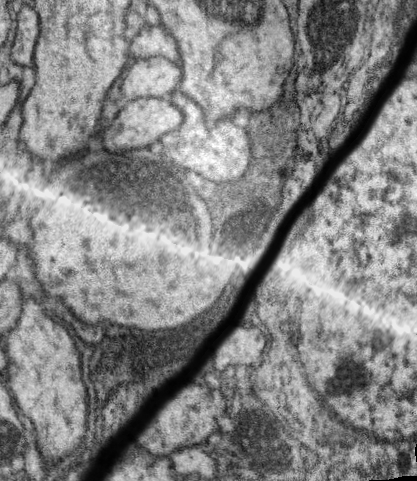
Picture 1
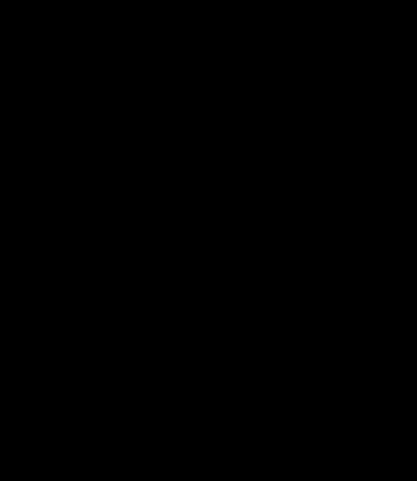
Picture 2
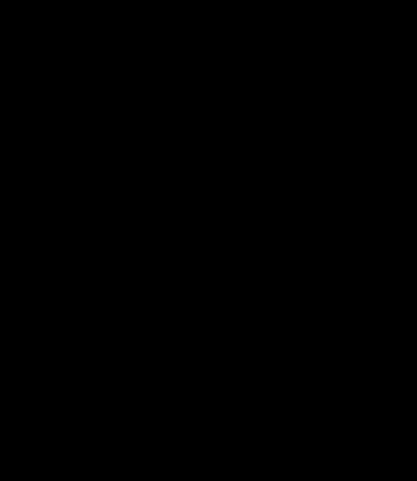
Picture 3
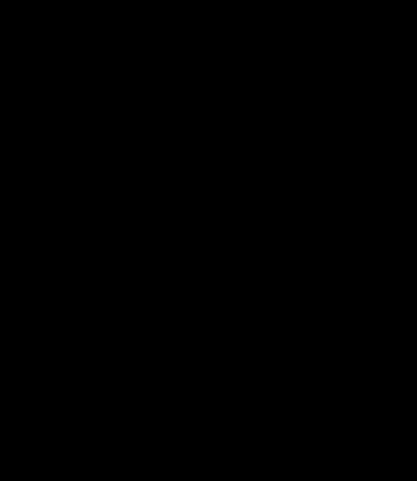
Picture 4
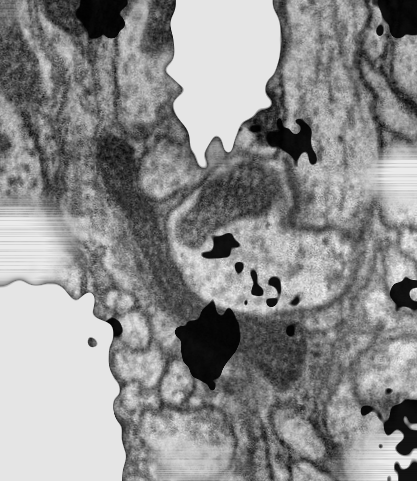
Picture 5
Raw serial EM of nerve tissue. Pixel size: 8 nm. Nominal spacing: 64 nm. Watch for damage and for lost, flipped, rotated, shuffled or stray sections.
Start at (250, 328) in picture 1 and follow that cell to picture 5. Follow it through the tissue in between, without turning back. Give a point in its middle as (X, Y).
(145, 368)

